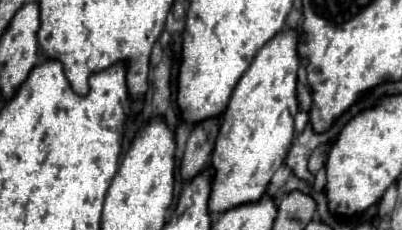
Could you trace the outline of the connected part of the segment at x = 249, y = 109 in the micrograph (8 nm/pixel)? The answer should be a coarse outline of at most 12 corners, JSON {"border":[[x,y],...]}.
{"border":[[297,31],[239,79],[209,167],[209,213],[255,203],[297,113]]}

